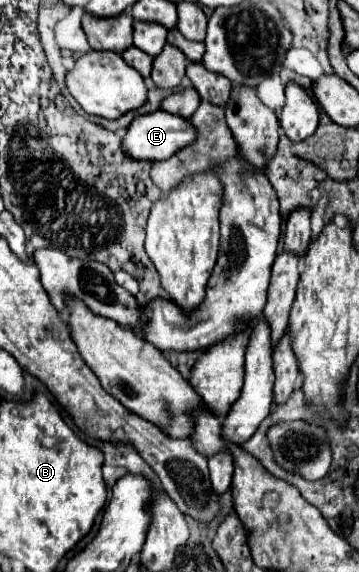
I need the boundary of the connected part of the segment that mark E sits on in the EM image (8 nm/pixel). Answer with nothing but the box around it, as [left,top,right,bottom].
[124,111,198,161]

